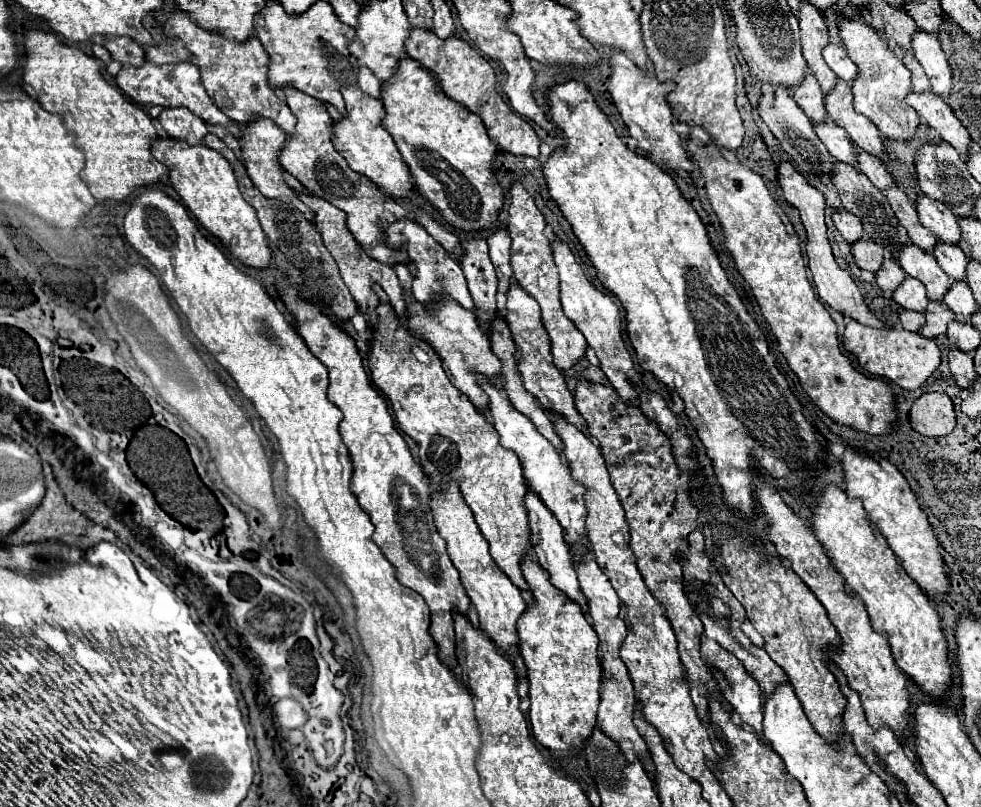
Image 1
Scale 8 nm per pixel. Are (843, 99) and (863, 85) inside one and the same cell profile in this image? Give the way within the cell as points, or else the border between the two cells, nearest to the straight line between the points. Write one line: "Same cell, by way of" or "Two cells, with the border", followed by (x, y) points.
Two cells, with the border (852, 84), (853, 105), (855, 109), (871, 119), (885, 138)

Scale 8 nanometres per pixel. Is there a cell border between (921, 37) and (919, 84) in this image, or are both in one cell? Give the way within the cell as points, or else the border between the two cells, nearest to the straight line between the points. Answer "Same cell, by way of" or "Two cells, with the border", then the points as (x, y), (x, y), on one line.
Two cells, with the border (912, 51), (912, 54), (915, 56), (915, 59), (923, 66), (924, 72), (927, 74), (928, 80), (930, 81), (930, 90)

